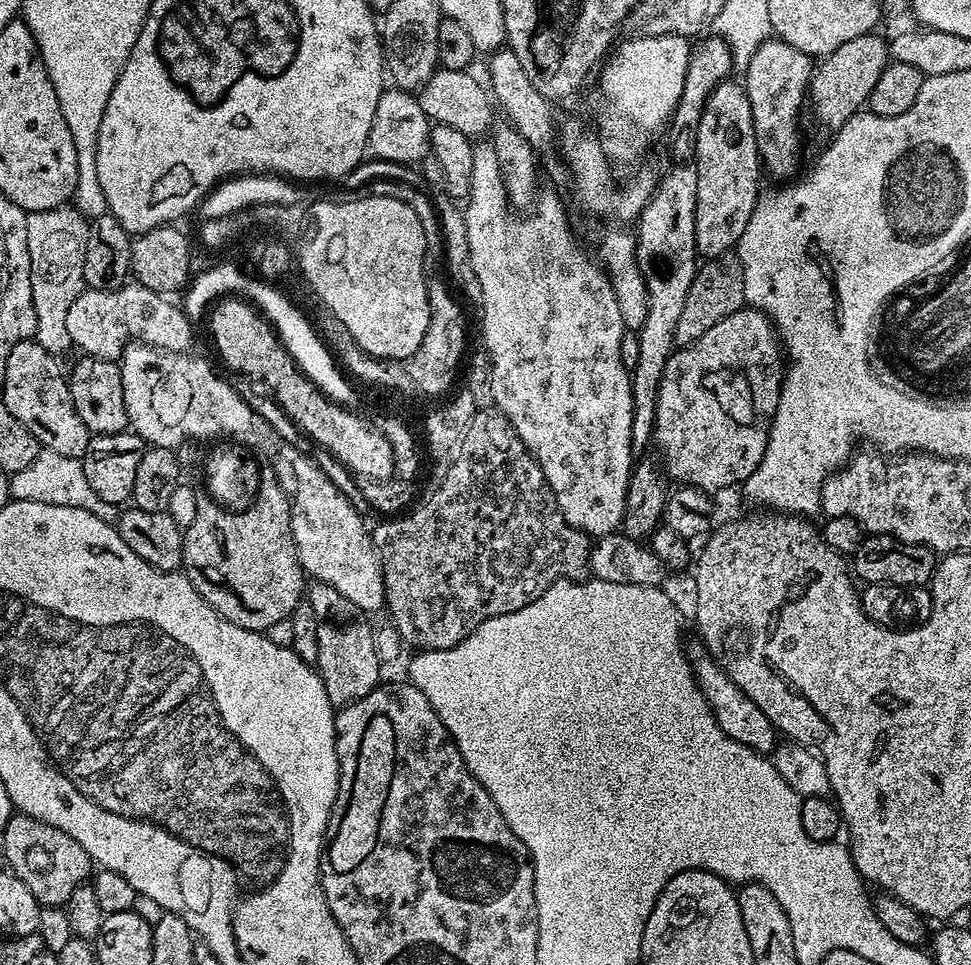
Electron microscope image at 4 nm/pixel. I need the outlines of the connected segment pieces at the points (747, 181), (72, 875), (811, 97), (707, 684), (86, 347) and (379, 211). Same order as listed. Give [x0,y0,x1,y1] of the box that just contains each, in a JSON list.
[[694,78,762,257],[2,814,94,906],[808,31,890,130],[686,643,778,754],[66,282,193,361],[298,196,430,359]]

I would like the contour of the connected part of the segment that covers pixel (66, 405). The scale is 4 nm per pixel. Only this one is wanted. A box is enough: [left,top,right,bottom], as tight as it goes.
[2,339,93,460]

